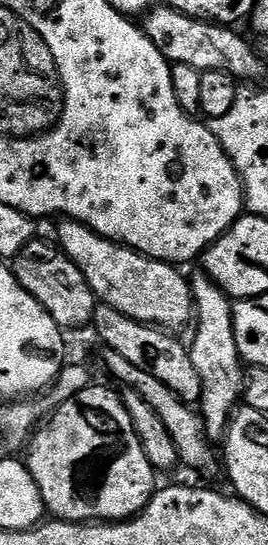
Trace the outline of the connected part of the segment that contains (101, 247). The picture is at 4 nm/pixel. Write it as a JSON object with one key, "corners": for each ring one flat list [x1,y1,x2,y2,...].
{"corners":[[63,219,59,224,62,224,58,228,61,251,83,272,88,286,101,303,112,305,128,318,163,330,191,327,194,320,194,295,188,276,182,273,185,271,175,265,165,264,163,260,153,260,151,256,134,252,122,244,105,240,79,220]]}

